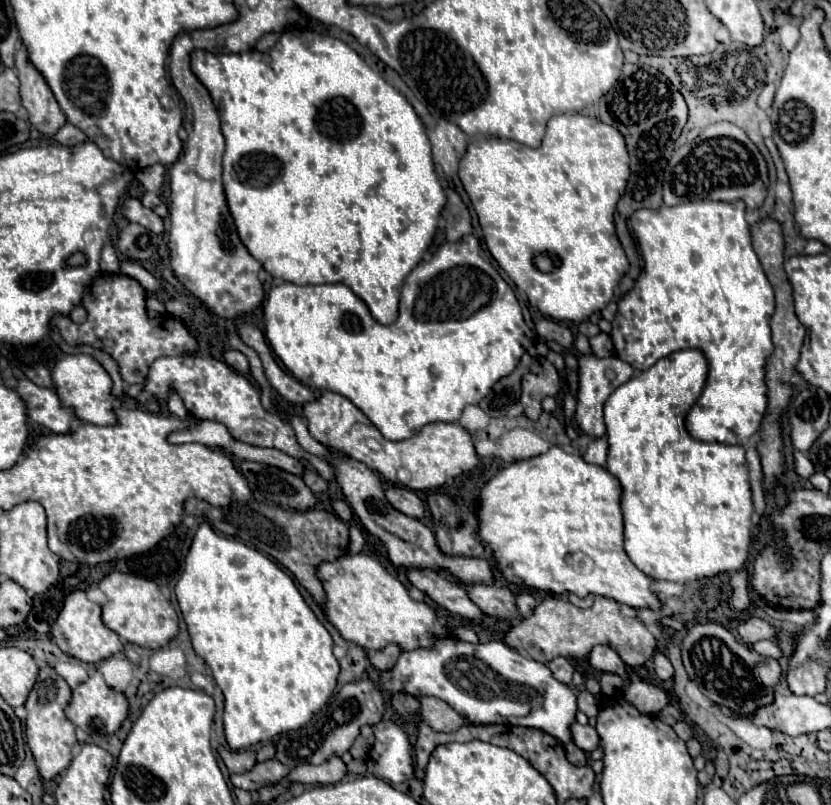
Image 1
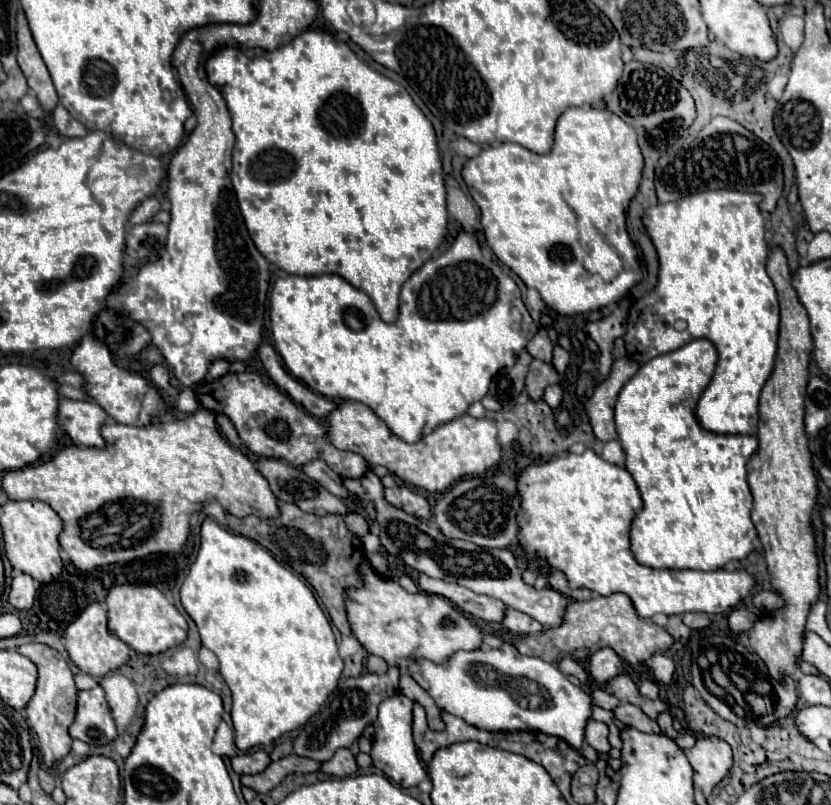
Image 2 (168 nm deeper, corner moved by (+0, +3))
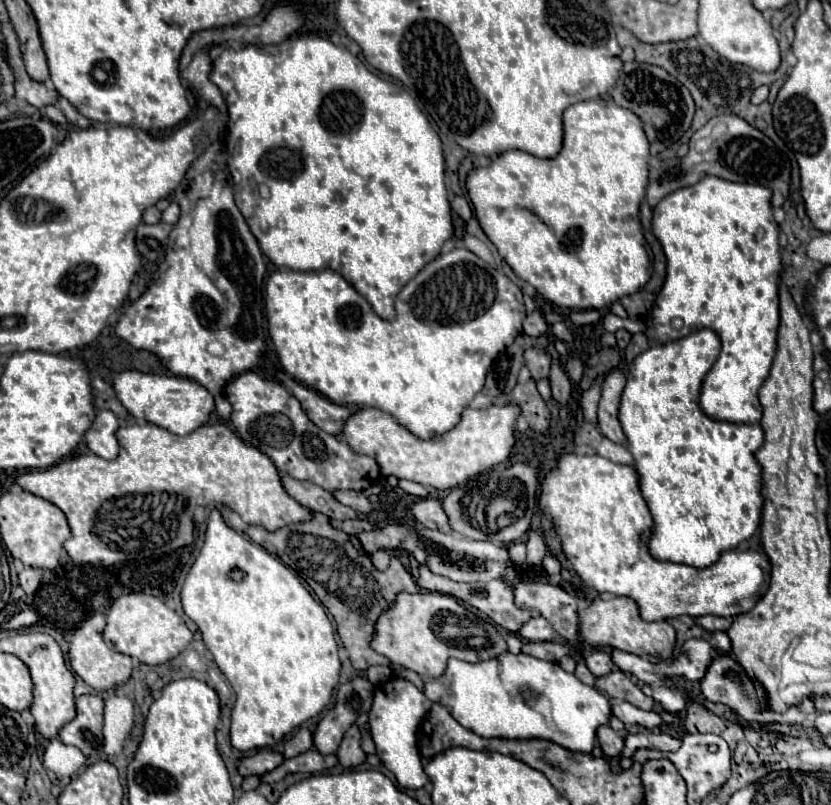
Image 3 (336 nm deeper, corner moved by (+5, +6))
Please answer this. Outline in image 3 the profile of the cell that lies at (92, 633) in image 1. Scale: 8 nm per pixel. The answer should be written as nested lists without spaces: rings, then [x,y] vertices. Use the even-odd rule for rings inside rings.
[[[101,613],[89,617],[73,635],[73,641],[69,645],[69,659],[71,659],[71,667],[73,671],[93,689],[97,691],[111,691],[119,685],[125,685],[131,677],[133,671],[133,661],[127,655],[115,653],[113,649],[109,649],[109,645],[103,641],[103,629],[105,629],[105,617]]]

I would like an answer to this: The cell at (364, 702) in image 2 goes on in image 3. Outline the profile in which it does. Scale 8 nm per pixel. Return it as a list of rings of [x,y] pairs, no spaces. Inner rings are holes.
[[[357,677],[343,683],[335,695],[335,707],[325,713],[313,733],[315,749],[323,755],[335,753],[345,731],[355,723],[355,719],[371,709],[373,685],[365,677]]]

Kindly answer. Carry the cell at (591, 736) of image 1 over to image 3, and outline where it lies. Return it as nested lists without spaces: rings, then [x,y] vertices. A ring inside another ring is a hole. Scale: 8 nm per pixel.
[[[603,725],[599,727],[599,733],[597,733],[597,739],[599,739],[599,745],[605,753],[605,757],[619,757],[621,751],[623,751],[623,745],[625,745],[625,731],[613,731],[609,725]]]

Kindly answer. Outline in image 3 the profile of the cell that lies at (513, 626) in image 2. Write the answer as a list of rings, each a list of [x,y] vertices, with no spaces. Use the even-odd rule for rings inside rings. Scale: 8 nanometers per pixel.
[[[543,617],[531,619],[529,623],[523,625],[523,629],[519,631],[519,635],[527,641],[553,641],[555,639],[555,629],[551,627],[551,623]]]

